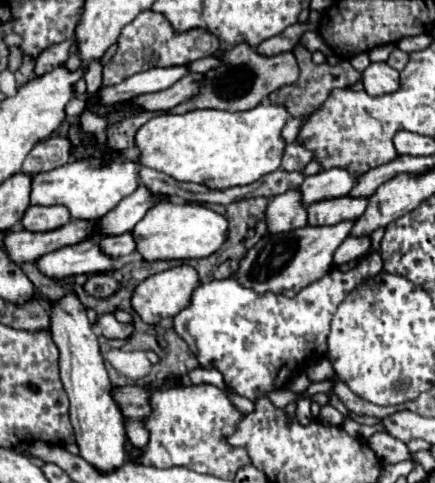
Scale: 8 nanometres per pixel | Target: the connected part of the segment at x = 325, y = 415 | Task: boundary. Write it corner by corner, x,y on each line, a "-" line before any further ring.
330,404
321,407
318,419
324,425
342,426
345,417

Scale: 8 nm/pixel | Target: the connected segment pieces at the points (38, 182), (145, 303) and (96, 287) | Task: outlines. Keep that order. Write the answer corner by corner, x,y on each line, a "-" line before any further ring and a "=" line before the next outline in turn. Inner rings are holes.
108,152
104,156
88,156
82,160
70,160
68,164
50,172
32,176
32,204
50,206
62,204
76,220
96,220
114,210
122,198
132,194
140,186
140,156
126,156
124,152
=
180,264
170,270
164,270
160,274
148,276
144,282
140,282
132,294
132,308
140,314
140,318
146,324
158,324
164,318
176,316
180,310
184,310
190,304
192,292
198,288
198,272
190,264
=
92,274
92,276
88,276
88,280
84,284
84,290
90,296
104,298
104,296
112,296
112,292
116,292
118,286
120,284
110,274

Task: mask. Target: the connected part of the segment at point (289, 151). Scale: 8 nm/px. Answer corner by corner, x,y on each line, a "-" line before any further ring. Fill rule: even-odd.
290,142
286,146
286,152
284,152
284,160
282,160
282,168
284,170
298,170
302,172
304,166
308,162
314,160
314,152
304,148
300,142

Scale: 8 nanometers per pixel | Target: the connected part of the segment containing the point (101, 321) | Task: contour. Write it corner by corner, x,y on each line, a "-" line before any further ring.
102,314
98,316
98,322
96,322
96,328
102,336
106,338
128,338
134,330
132,324
122,324
114,318
114,314

